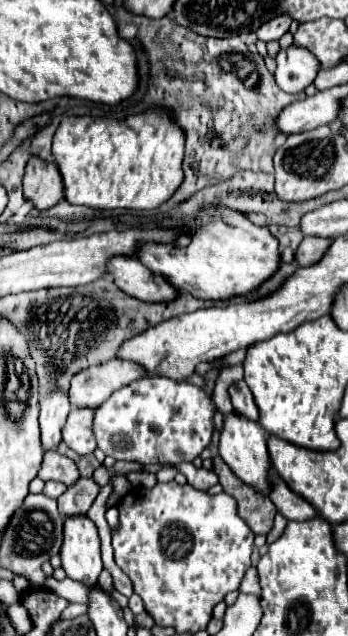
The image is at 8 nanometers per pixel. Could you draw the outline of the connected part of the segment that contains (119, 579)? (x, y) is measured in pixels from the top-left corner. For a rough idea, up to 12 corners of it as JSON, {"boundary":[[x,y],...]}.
{"boundary":[[113,565],[109,573],[113,575],[113,587],[125,595],[133,595],[131,579]]}

